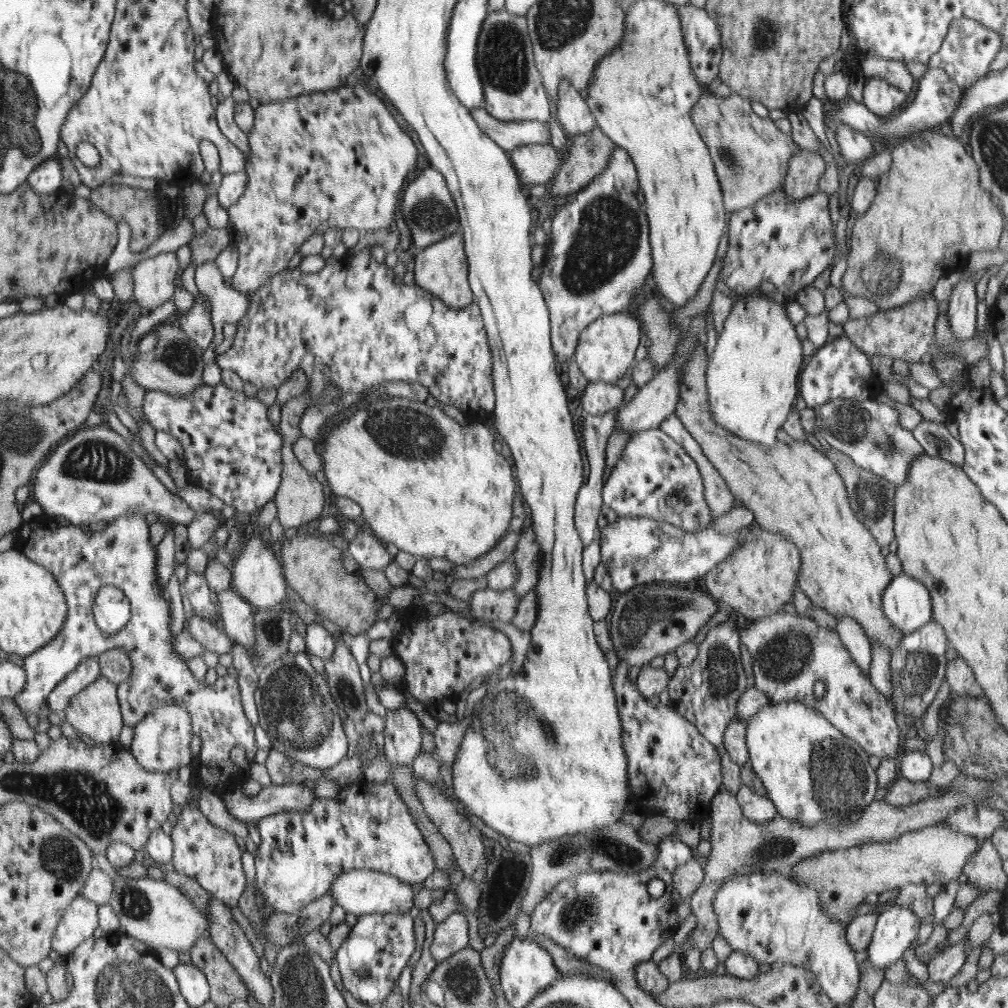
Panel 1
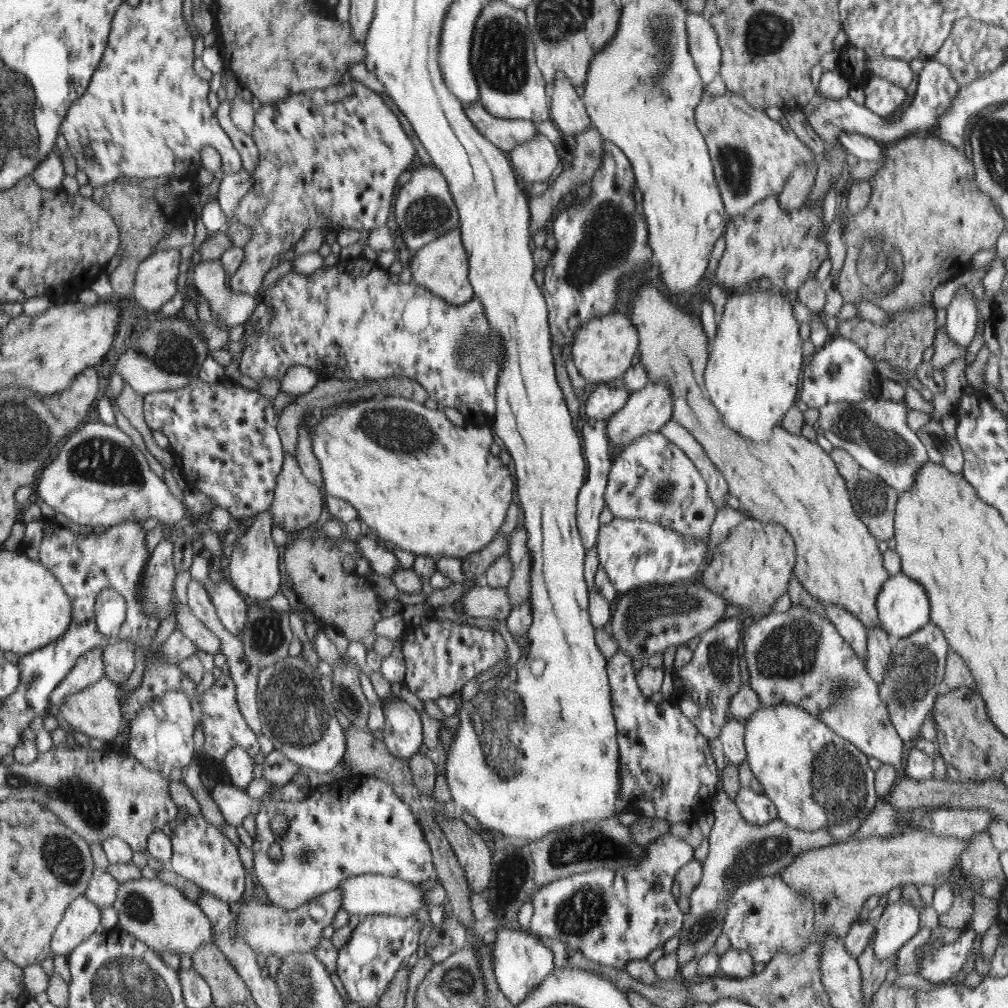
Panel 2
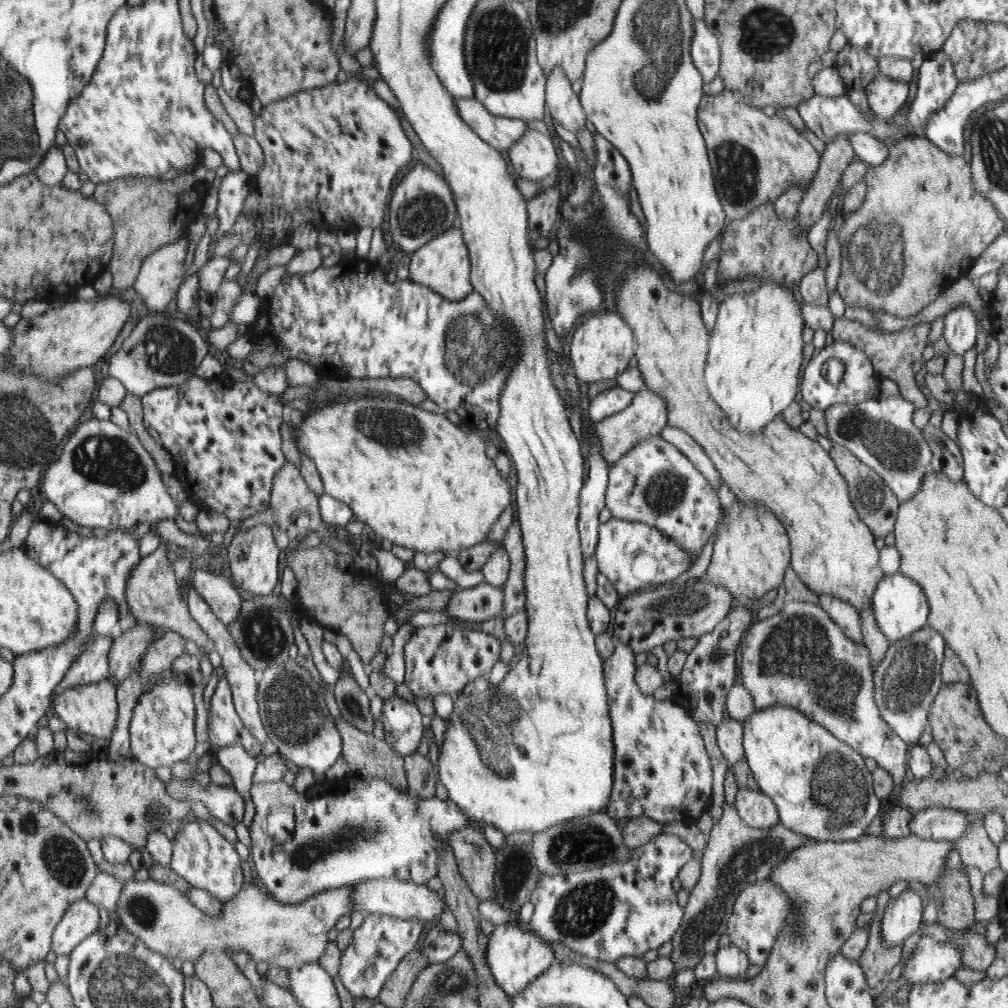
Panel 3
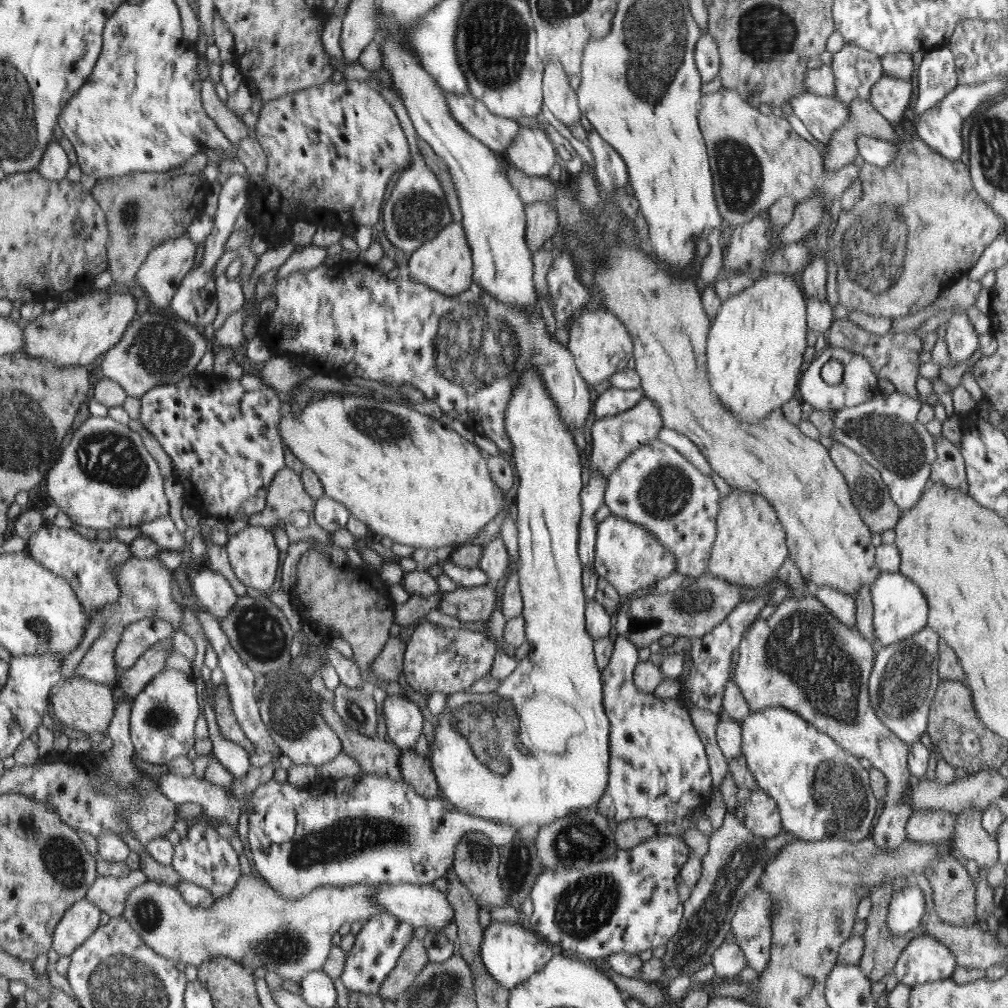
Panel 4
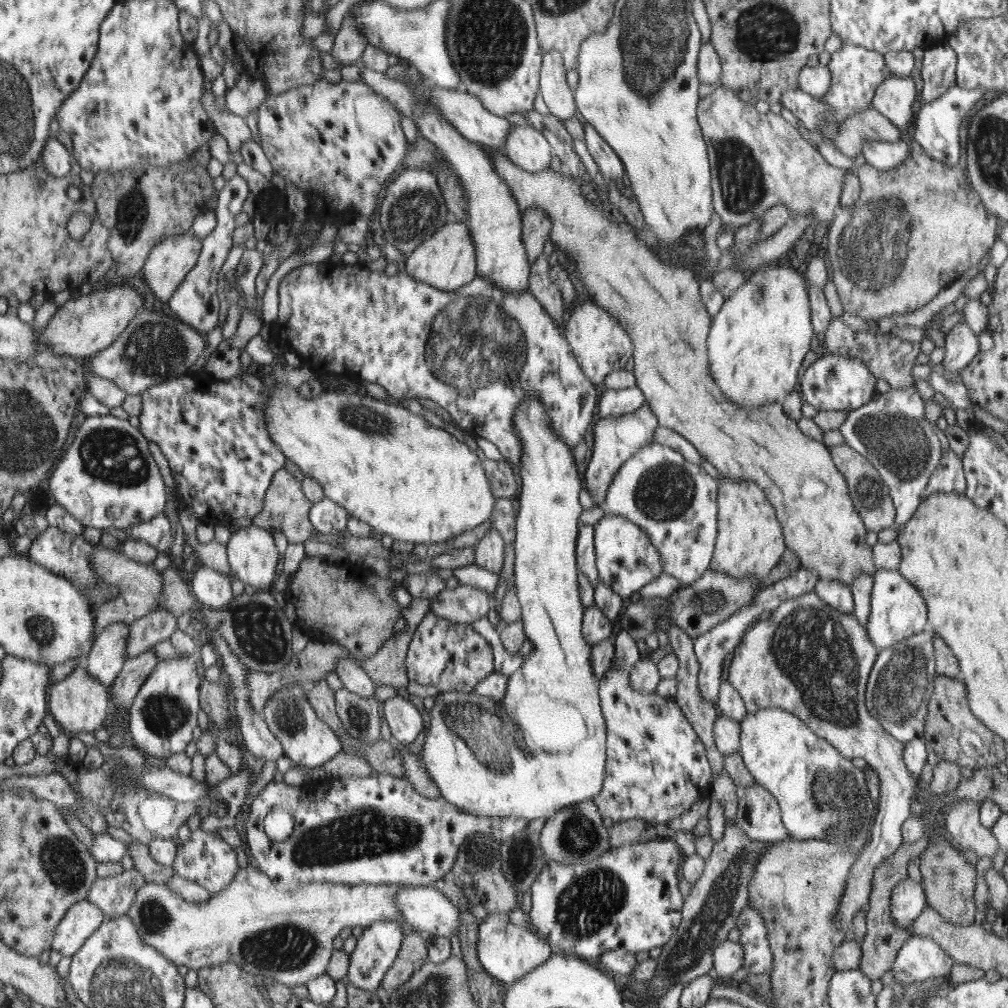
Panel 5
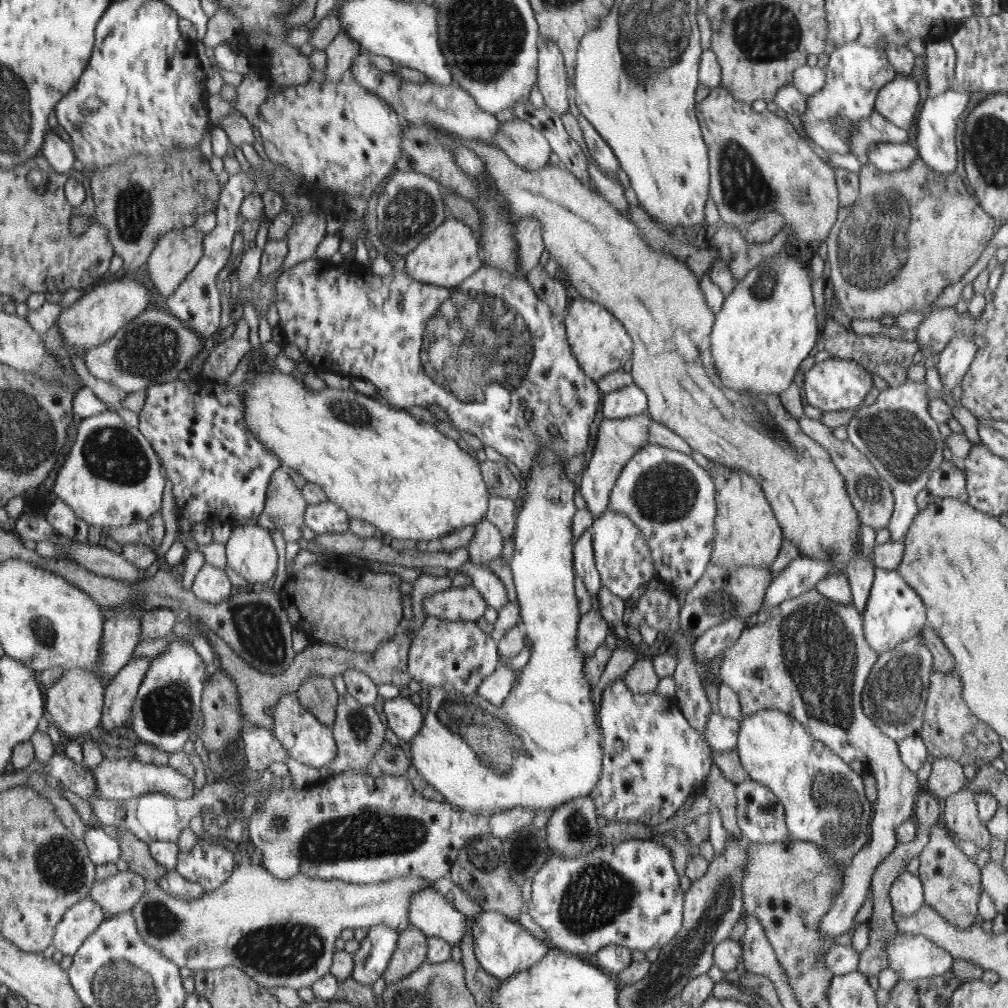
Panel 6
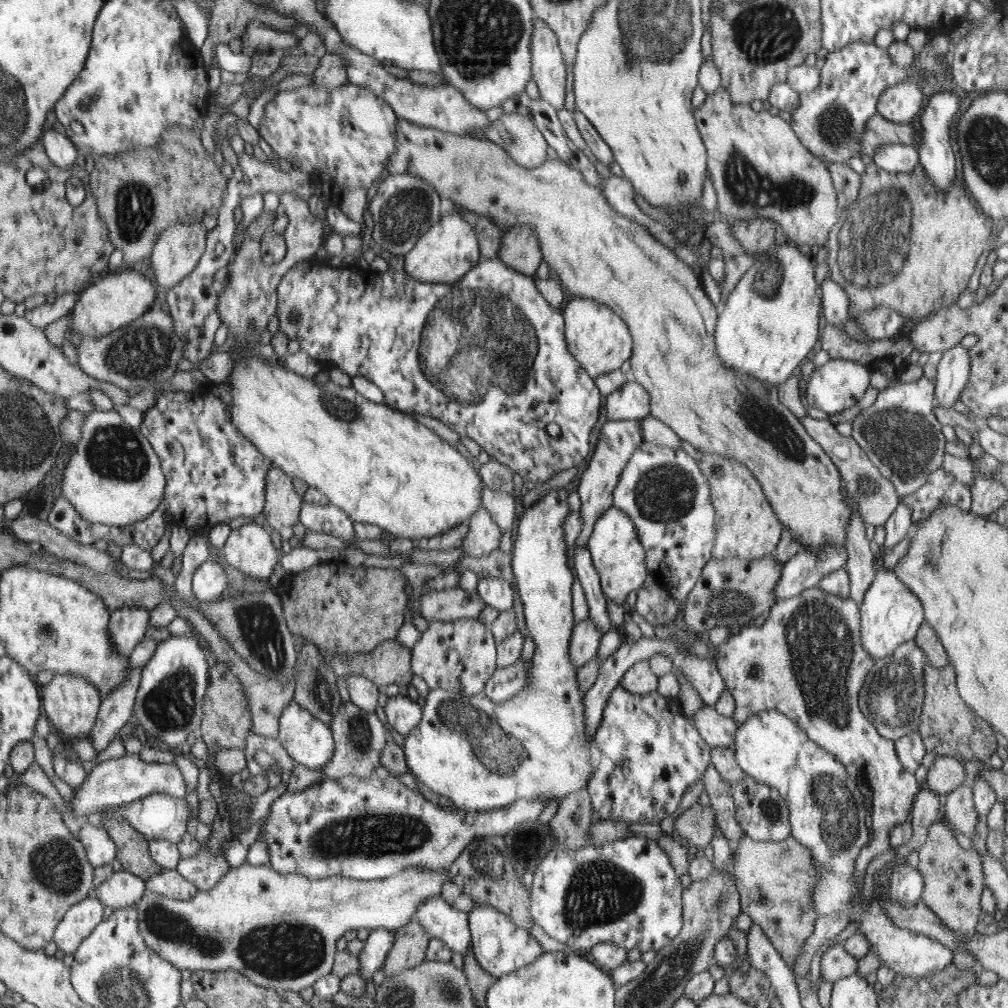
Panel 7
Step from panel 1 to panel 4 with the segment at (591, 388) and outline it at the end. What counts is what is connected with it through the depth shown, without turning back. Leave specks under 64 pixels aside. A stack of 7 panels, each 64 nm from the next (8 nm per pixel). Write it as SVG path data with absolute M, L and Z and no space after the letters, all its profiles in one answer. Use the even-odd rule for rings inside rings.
M610 387L600 396L597 396L595 407L592 408L595 420L604 417L619 415L620 412L630 411L643 399L641 388L632 390L620 390L620 388Z

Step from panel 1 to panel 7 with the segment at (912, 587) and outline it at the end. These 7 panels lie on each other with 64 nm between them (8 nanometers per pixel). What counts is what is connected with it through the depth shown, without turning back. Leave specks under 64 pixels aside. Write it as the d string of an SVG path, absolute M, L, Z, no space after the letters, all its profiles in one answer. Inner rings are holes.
M879 565L859 610L862 646L875 660L889 657L900 644L914 639L920 625L925 621L923 607L912 590L906 588L902 580L898 580L892 569L883 569Z

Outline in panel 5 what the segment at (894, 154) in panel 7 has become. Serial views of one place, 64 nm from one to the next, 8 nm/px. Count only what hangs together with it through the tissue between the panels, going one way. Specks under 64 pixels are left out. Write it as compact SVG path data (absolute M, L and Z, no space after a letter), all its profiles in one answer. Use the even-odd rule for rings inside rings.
M908 137L894 143L868 140L862 144L860 161L871 164L884 172L900 166L908 156L910 156Z

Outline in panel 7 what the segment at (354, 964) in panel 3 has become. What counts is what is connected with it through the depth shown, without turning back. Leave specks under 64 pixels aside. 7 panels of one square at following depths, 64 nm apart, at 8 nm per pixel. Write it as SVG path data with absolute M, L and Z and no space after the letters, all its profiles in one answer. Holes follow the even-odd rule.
M374 928L371 929L368 939L365 941L364 949L358 956L361 963L361 974L366 982L370 981L374 973L386 963L395 943L395 934L390 929Z

